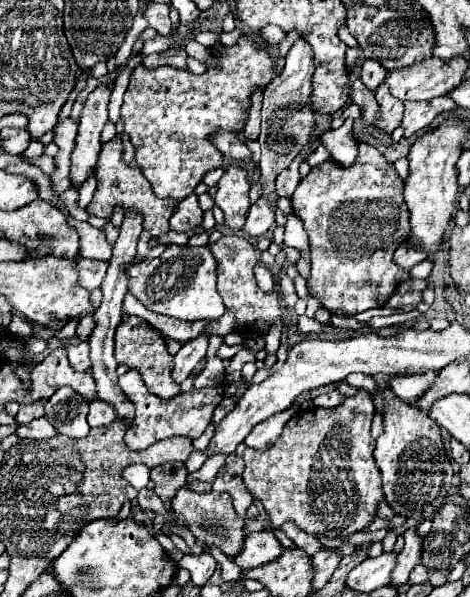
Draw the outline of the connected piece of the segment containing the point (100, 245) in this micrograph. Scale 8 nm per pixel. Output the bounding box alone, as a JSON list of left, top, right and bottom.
[67,216,113,260]

